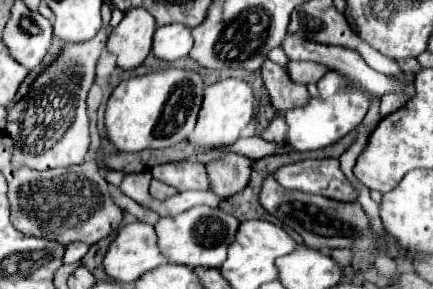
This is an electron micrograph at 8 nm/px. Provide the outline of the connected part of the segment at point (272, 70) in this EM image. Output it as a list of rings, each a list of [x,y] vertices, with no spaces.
[[[267,60],[263,64],[261,76],[263,76],[263,86],[269,92],[269,102],[277,114],[283,114],[291,108],[309,104],[311,96],[309,96],[307,88],[291,82],[291,78],[283,66],[277,66],[275,62]]]

